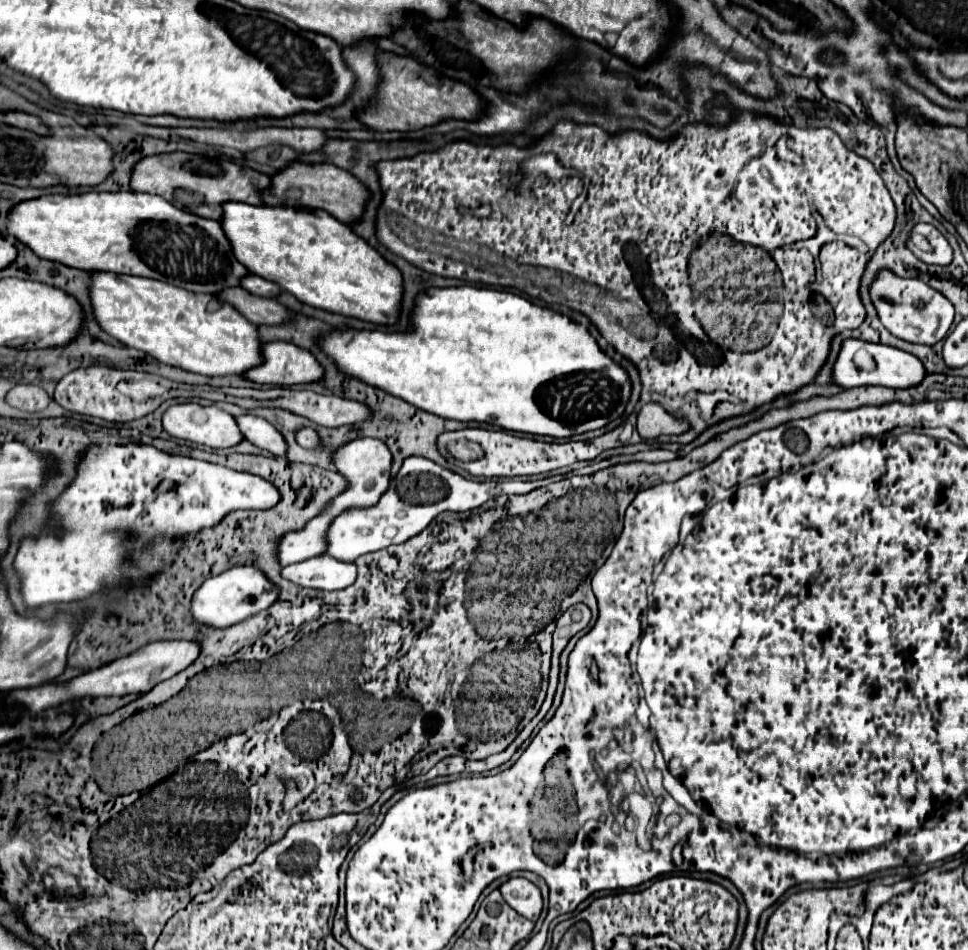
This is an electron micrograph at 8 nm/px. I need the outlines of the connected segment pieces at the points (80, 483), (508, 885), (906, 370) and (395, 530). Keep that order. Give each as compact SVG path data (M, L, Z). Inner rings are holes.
M141 443L109 445L105 449L91 447L78 466L77 479L53 505L55 513L49 523L61 527L63 537L43 535L41 539L27 539L17 553L15 567L23 581L25 605L39 607L49 603L71 603L87 599L89 593L97 593L105 585L117 585L123 581L141 583L153 569L161 569L161 565L169 565L169 561L173 561L175 541L183 541L185 537L197 533L197 529L217 525L225 513L235 509L271 509L279 501L281 493L273 483L223 465L167 455ZM129 531L139 537L151 537L151 541L143 545L141 551L129 553L121 547L121 539Z
M513 877L509 881L505 881L501 887L501 895L503 899L509 903L509 907L513 907L519 915L523 915L529 921L537 921L541 915L541 891L527 879L521 877Z
M847 339L841 347L841 353L837 357L837 363L833 367L833 379L841 387L865 387L865 385L881 385L891 389L909 389L917 387L925 377L923 363L901 349L889 347L889 345L875 345L859 339Z
M409 457L403 461L399 475L391 481L391 487L385 493L385 497L381 497L381 503L369 509L349 509L331 523L327 555L337 557L341 561L355 561L361 555L409 541L411 537L419 535L439 513L471 511L471 509L481 507L493 495L499 495L499 493L522 495L573 475L574 471L571 471L567 474L527 482L518 480L473 481L473 479L465 479L459 473L437 465L431 459Z

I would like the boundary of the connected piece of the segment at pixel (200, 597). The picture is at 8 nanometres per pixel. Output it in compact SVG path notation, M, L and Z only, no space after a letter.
M243 565L243 567L231 567L221 575L207 579L201 585L201 589L197 589L197 593L193 595L191 609L193 609L193 617L199 623L211 627L229 627L253 613L271 607L277 599L279 599L279 587L273 581L269 581L261 569L253 565Z

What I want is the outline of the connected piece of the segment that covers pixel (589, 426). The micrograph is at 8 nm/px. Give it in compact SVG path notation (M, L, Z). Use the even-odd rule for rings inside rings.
M463 285L463 287L449 287L449 289L427 289L425 293L421 293L417 297L417 307L413 313L413 331L407 333L381 333L381 331L355 331L355 329L335 329L329 337L321 339L321 349L335 359L337 367L347 373L353 375L361 381L365 381L367 385L379 387L395 397L401 397L405 401L409 401L411 405L425 409L433 415L445 417L445 419L457 419L457 421L479 421L479 423L491 423L491 425L499 425L501 429L507 431L519 431L519 433L531 433L531 435L549 435L549 437L573 437L573 435L581 435L593 429L601 429L605 427L609 421L617 419L623 415L625 405L629 403L631 397L631 389L633 383L629 379L629 373L619 367L597 343L597 339L579 323L571 321L567 315L549 309L549 307L539 307L535 303L531 303L529 299L515 295L515 293L507 290L499 289L479 289L479 287L471 287L471 285Z

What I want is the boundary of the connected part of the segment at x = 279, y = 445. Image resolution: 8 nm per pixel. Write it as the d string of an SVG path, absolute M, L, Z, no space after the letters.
M251 415L237 417L237 423L247 441L251 441L253 445L257 445L277 457L285 457L287 441L271 423L267 423L261 417L251 417Z

